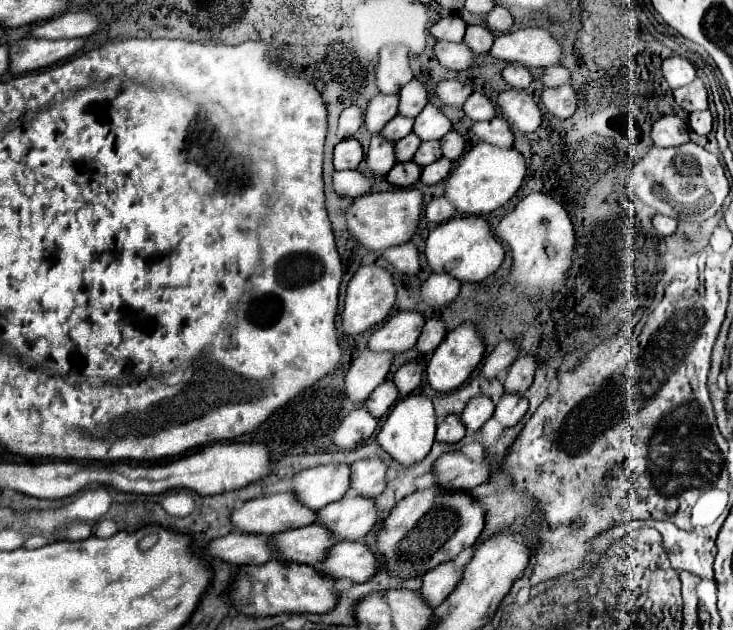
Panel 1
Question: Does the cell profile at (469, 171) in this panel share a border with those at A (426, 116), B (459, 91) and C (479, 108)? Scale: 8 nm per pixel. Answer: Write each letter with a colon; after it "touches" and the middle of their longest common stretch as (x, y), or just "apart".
A: apart
B: apart
C: apart

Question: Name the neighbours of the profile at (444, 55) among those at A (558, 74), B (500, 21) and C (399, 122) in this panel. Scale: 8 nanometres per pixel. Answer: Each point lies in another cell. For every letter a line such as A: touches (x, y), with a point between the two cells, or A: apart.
A: apart
B: apart
C: apart

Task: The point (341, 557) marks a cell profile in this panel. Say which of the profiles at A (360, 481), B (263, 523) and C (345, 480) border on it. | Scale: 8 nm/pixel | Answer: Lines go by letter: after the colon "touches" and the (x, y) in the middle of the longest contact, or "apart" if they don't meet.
A: apart
B: apart
C: apart

